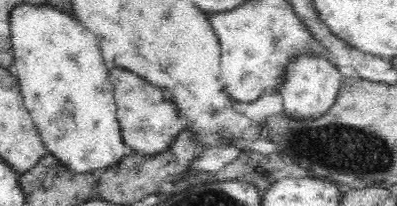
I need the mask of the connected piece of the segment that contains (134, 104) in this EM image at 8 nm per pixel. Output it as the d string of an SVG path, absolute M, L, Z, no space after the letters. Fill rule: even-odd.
M113 68L109 72L109 78L115 86L114 100L124 143L133 148L134 152L142 152L149 156L157 156L157 153L169 148L174 136L185 126L175 104L163 94L163 90L121 68Z

